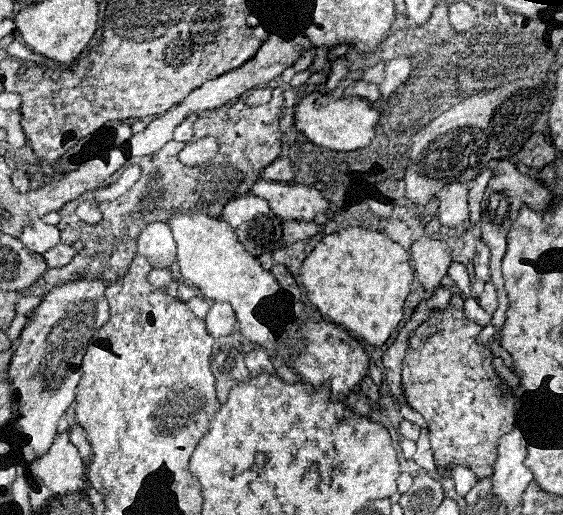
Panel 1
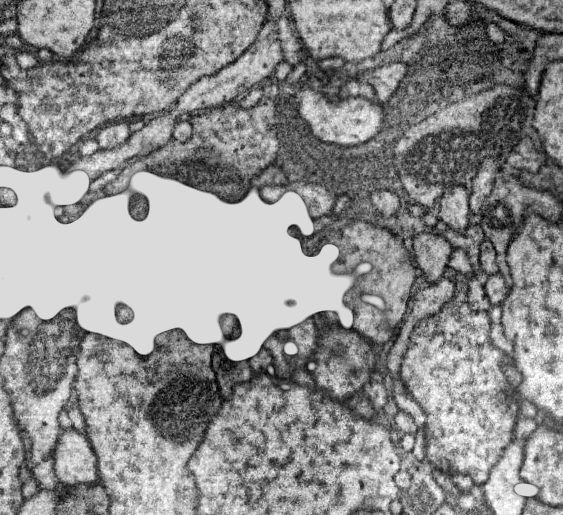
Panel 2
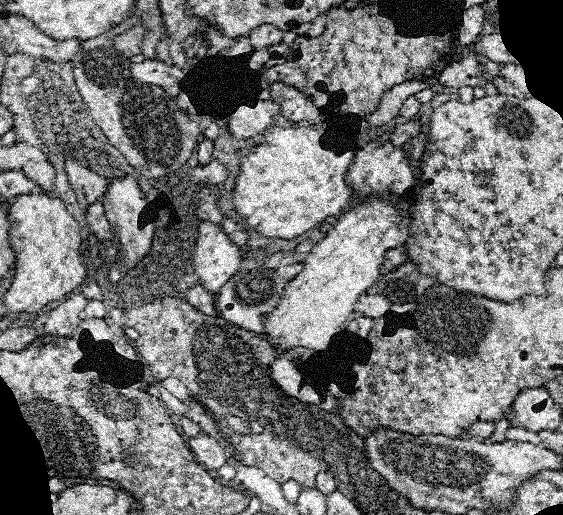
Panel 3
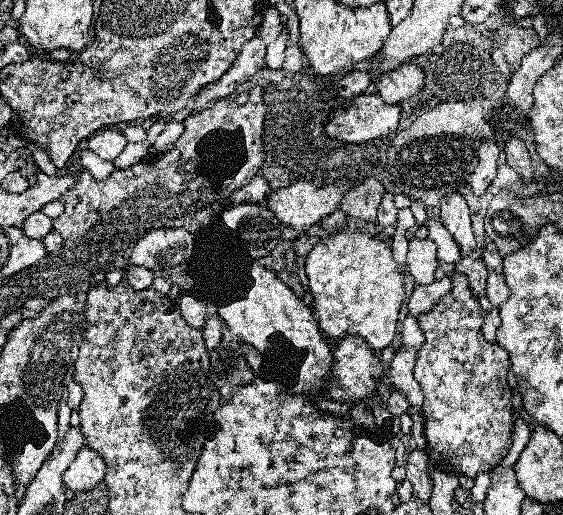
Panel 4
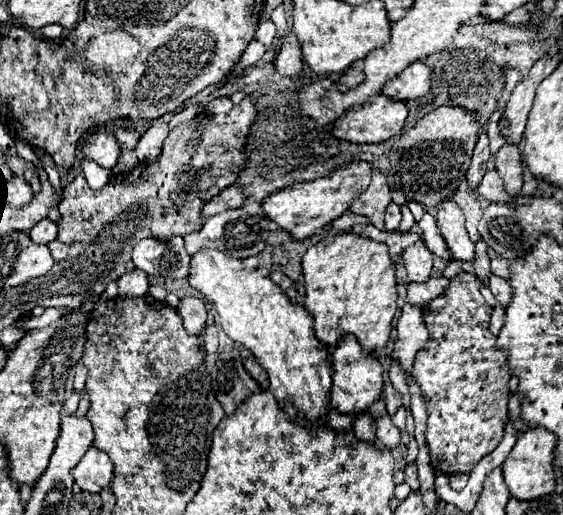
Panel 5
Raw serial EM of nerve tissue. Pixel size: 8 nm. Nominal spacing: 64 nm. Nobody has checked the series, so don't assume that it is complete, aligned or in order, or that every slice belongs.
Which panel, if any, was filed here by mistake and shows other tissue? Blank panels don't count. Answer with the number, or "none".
none

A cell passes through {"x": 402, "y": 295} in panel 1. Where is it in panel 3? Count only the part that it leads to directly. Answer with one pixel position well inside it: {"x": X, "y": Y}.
{"x": 296, "y": 179}

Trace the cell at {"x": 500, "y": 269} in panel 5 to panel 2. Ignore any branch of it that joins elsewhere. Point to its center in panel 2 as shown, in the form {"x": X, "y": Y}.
{"x": 489, "y": 265}

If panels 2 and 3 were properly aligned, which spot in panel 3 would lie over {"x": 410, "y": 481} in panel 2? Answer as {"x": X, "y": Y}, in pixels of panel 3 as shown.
{"x": 468, "y": 84}

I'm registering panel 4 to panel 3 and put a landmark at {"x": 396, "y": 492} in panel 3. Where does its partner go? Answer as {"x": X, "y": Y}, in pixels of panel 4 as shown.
{"x": 30, "y": 309}

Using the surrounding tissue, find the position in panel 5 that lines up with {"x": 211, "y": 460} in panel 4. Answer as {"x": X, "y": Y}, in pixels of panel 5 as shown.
{"x": 214, "y": 478}

